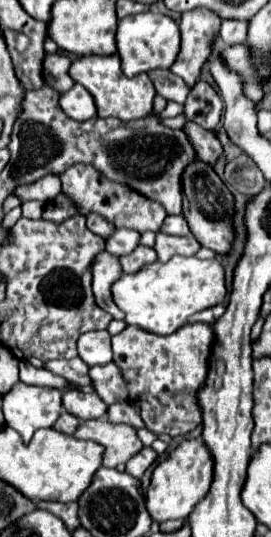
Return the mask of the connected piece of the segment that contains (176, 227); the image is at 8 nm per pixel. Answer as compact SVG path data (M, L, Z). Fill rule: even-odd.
M168 216L160 228L160 232L164 234L172 234L172 236L190 236L190 226L186 224L184 216Z

